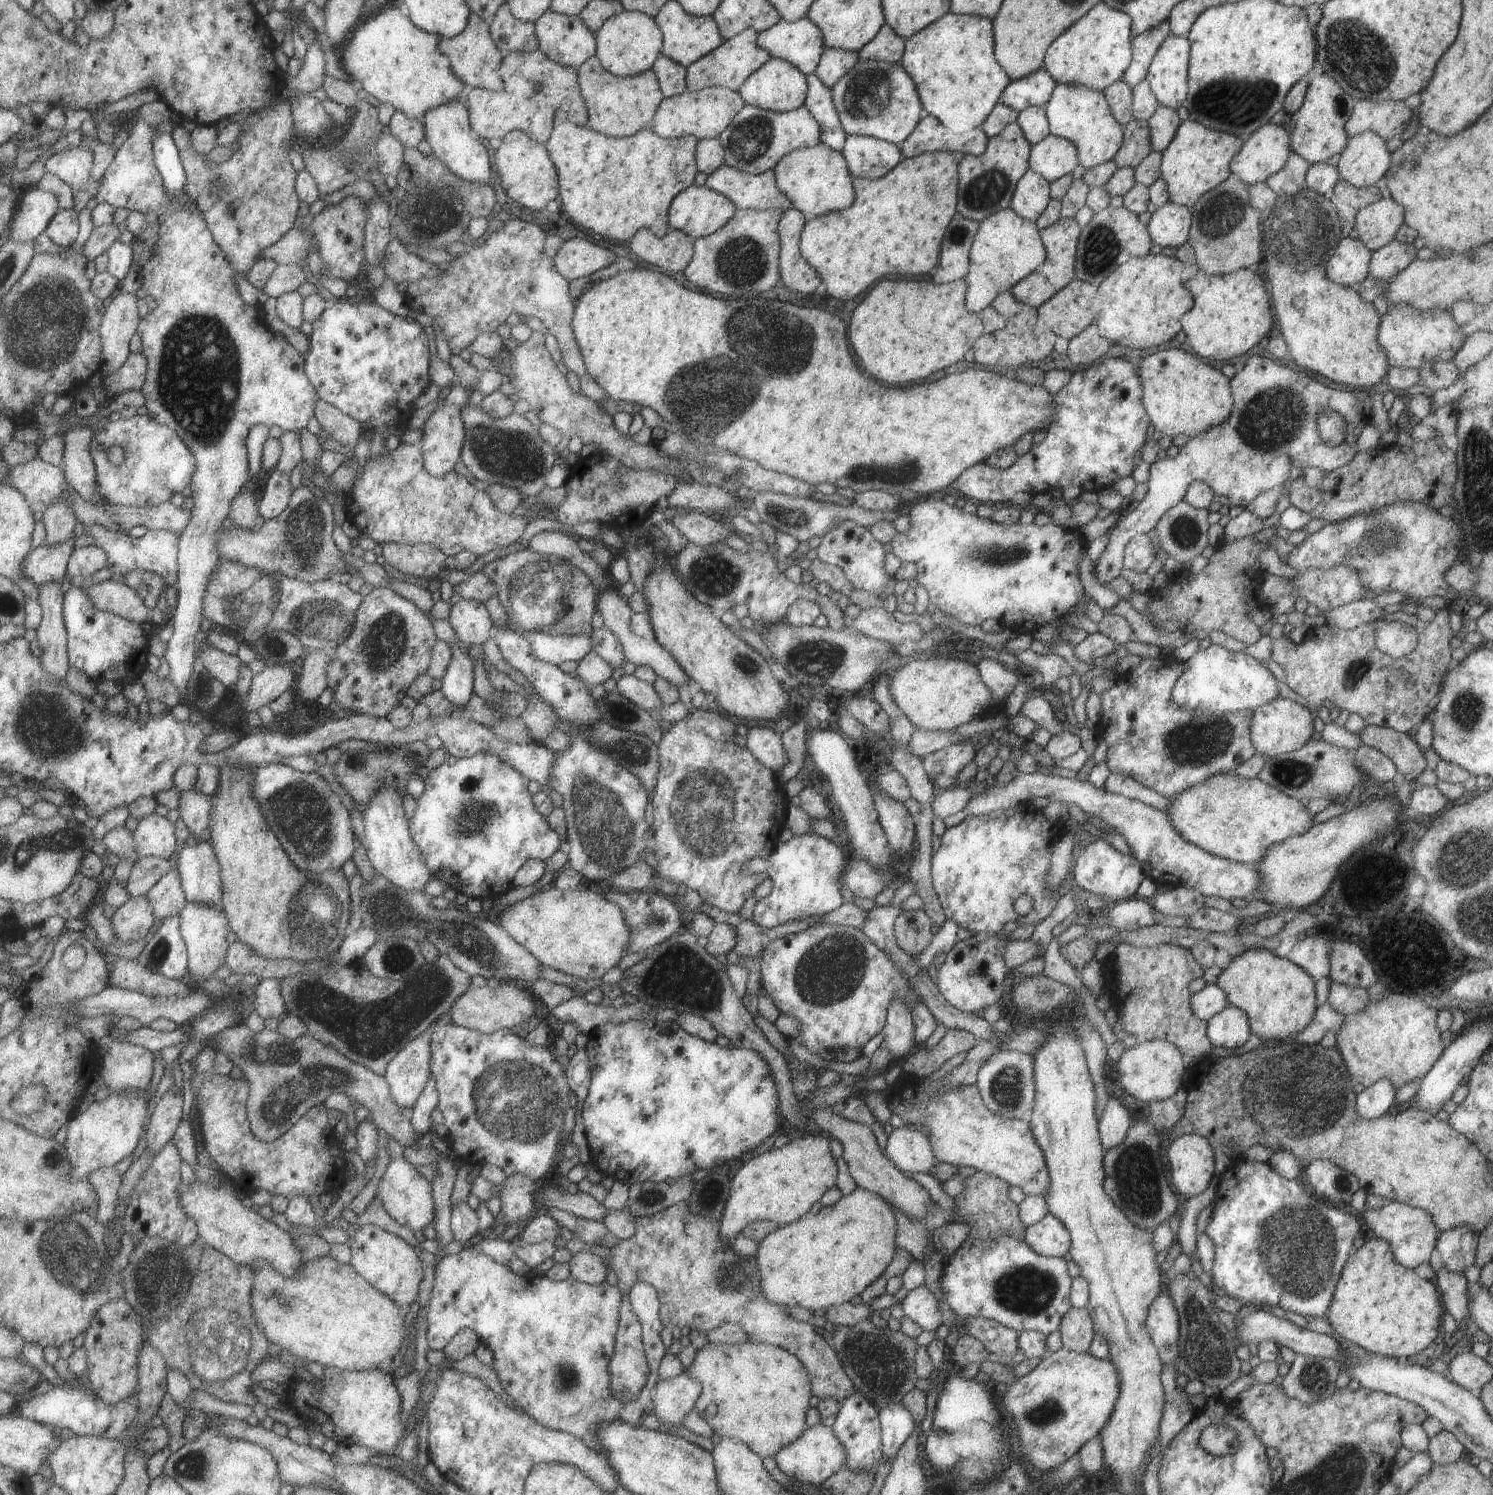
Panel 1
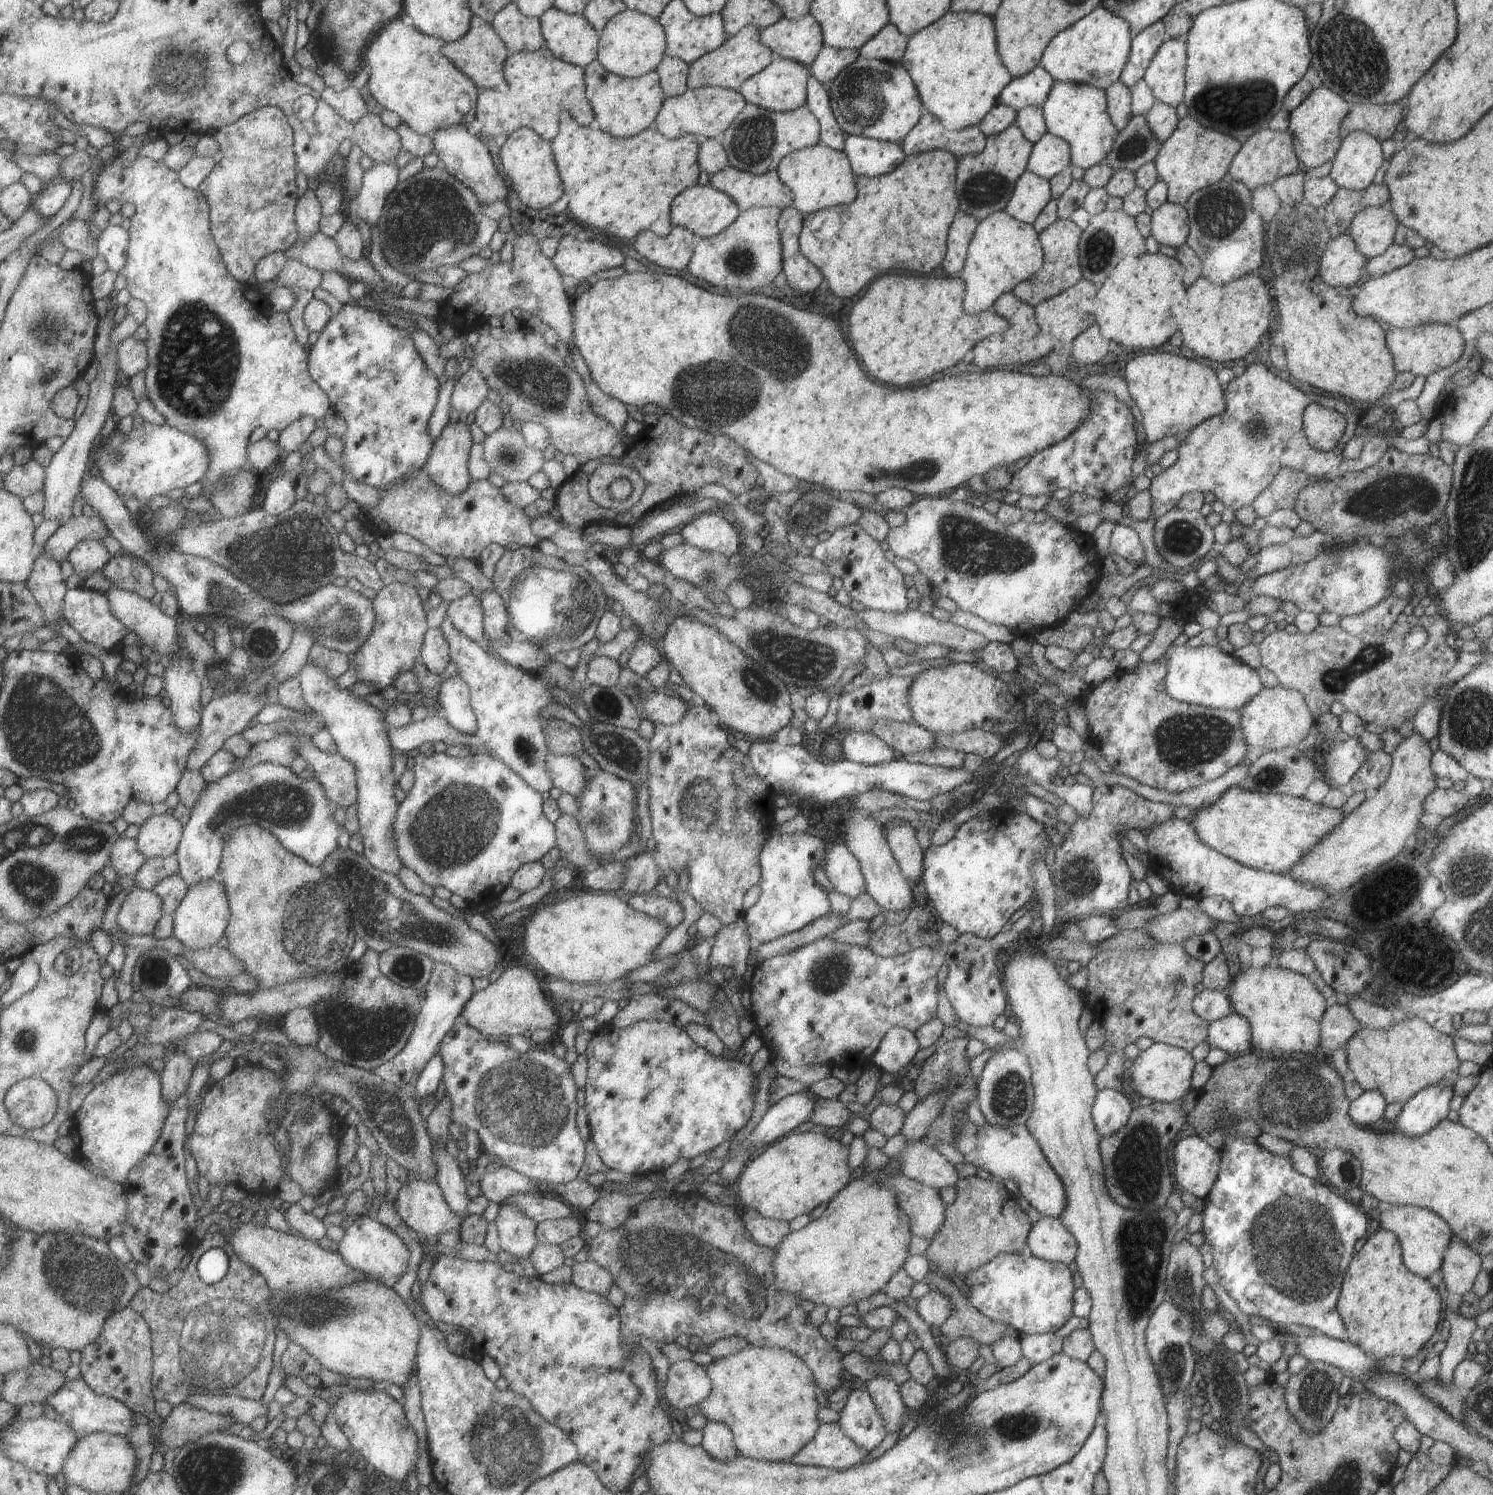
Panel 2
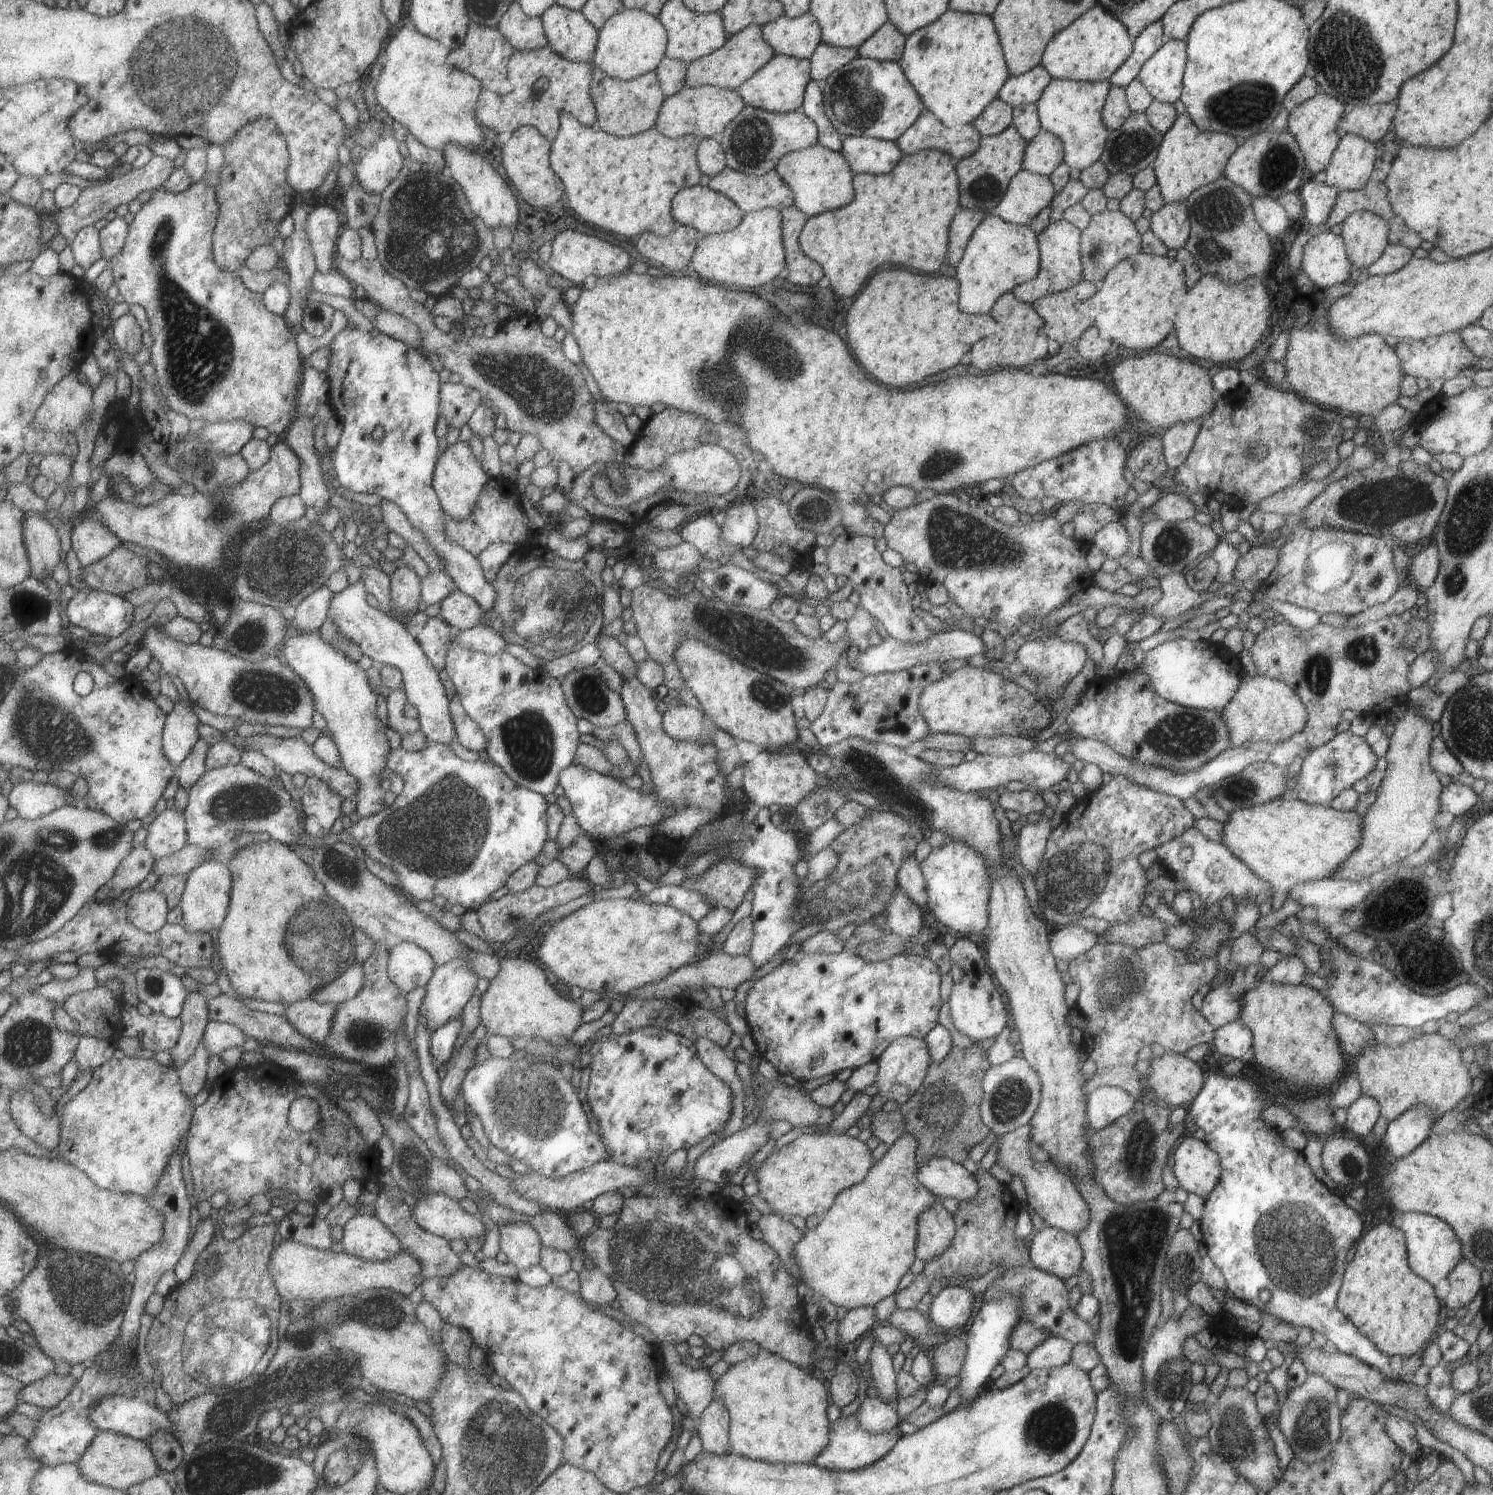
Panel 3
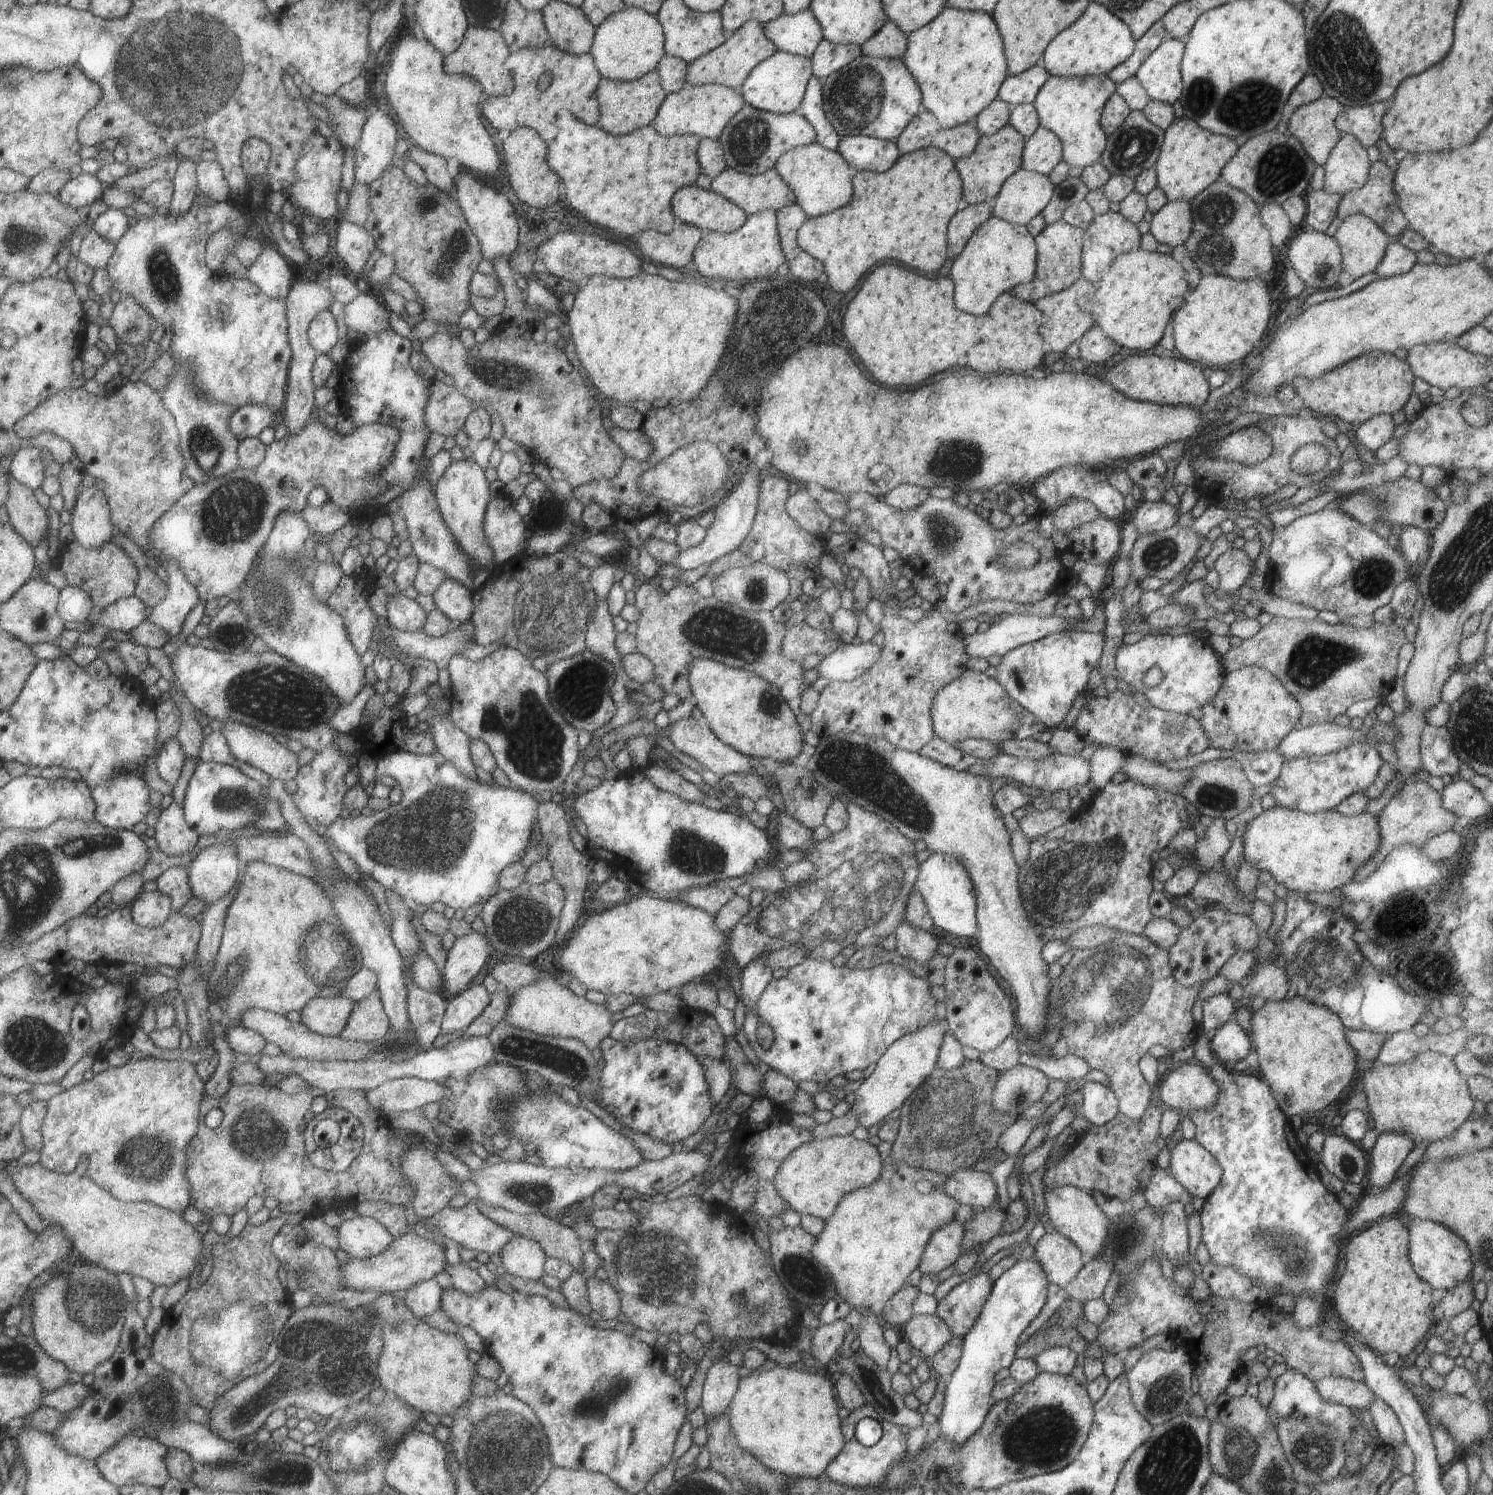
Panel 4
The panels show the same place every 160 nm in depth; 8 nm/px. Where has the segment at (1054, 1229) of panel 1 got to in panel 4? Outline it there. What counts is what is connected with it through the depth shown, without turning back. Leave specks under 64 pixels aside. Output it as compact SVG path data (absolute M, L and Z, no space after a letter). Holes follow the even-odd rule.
M1055 1230L1044 1233L1033 1248L1034 1257L1048 1282L1062 1288L1083 1266L1079 1248Z

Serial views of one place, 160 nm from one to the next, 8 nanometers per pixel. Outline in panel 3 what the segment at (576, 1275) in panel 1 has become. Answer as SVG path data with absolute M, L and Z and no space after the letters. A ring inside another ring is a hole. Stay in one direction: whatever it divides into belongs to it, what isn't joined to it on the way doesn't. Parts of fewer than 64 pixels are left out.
M584 1267L578 1272L580 1282L578 1295L592 1304L610 1304L616 1298L616 1290L612 1280L597 1267Z

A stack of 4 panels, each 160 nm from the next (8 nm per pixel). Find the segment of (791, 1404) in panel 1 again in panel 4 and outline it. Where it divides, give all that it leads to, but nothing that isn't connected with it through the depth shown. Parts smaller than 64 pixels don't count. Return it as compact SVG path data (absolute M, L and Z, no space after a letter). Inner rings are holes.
M776 1364L767 1370L739 1377L727 1415L736 1443L763 1466L786 1477L815 1478L823 1475L825 1465L845 1446L837 1417L839 1407L833 1381L823 1371L794 1370L787 1365Z

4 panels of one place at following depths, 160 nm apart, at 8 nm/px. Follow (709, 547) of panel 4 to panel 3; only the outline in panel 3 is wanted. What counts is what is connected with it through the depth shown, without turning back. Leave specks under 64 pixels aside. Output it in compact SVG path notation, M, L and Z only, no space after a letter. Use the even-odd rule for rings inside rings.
M745 498L737 500L724 511L726 516L720 526L722 539L741 548L749 547L758 529L758 518L753 501Z

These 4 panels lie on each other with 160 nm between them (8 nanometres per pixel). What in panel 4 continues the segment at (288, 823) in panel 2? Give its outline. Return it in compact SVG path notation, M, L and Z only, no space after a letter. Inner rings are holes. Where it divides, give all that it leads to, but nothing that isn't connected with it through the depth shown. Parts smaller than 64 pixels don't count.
M202 761L191 779L184 805L187 822L200 834L254 824L262 812L265 788L237 767Z

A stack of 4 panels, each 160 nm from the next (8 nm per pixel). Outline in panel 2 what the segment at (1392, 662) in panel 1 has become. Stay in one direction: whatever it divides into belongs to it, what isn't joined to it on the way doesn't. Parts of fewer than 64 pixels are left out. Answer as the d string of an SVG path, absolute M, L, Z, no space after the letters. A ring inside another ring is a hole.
M1401 613L1391 628L1384 633L1350 635L1339 625L1326 627L1318 624L1309 634L1290 634L1283 629L1277 630L1264 636L1257 648L1261 665L1273 672L1283 688L1302 694L1313 718L1329 712L1331 703L1337 701L1345 710L1358 716L1365 725L1373 722L1384 729L1397 730L1403 722L1412 721L1417 709L1427 697L1437 695L1445 683L1444 674L1448 674L1455 664L1458 649L1445 643L1449 629L1450 625L1441 613L1420 617ZM1413 625L1421 626L1427 633L1425 644L1415 650L1408 649L1404 643L1404 636Z

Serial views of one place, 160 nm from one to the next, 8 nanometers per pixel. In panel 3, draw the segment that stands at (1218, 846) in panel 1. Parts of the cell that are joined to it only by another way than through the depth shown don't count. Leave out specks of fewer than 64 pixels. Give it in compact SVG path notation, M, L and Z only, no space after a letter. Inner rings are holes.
M1275 797L1269 802L1241 807L1228 814L1228 821L1222 824L1222 843L1251 872L1265 879L1271 885L1271 911L1282 906L1289 888L1305 881L1324 879L1355 850L1360 841L1362 818L1355 811L1338 811L1329 806L1310 805L1299 799L1287 800Z

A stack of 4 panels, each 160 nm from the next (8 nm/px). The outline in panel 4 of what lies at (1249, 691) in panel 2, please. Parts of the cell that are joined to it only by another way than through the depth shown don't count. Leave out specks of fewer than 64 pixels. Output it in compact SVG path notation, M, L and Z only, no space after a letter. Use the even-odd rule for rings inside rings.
M1197 634L1172 635L1148 635L1141 638L1136 643L1130 645L1121 644L1115 651L1114 676L1121 678L1129 684L1131 688L1138 690L1154 707L1173 711L1176 713L1194 714L1198 718L1202 715L1201 707L1211 702L1227 674L1220 656L1213 650L1213 647L1205 639L1200 639ZM1151 666L1156 666L1163 673L1163 678L1158 685L1147 687L1141 681L1143 674Z

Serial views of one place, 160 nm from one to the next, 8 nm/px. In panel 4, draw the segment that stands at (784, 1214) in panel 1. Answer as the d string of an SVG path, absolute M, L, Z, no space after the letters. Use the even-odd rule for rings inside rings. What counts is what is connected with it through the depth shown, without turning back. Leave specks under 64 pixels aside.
M852 1135L811 1139L783 1158L772 1183L787 1206L799 1215L813 1215L825 1220L833 1214L844 1194L876 1181L882 1164L876 1146L855 1139Z

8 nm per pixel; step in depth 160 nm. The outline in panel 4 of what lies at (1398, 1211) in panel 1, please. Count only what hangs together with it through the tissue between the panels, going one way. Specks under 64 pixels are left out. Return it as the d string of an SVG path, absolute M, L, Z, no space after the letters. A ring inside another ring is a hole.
M1402 1215L1403 1223L1406 1226L1408 1236L1408 1257L1415 1271L1415 1274L1427 1282L1432 1289L1448 1289L1459 1284L1462 1280L1471 1279L1472 1260L1466 1242L1449 1230L1446 1226L1430 1220L1413 1218Z

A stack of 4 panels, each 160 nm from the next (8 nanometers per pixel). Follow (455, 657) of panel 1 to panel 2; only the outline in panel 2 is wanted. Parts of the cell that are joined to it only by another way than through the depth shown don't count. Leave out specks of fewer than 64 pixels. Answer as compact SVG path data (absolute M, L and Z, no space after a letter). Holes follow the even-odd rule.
M459 676L441 678L438 701L444 717L457 730L468 735L476 731L476 718L470 705L470 692L466 682Z

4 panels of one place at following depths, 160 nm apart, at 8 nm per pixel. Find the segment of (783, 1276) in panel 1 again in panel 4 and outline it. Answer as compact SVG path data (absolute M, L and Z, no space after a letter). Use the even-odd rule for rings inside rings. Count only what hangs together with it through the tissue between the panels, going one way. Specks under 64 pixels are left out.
M887 1159L886 1161L883 1161L881 1172L878 1174L876 1181L870 1182L867 1186L856 1188L855 1190L844 1194L844 1196L839 1199L833 1214L830 1214L829 1218L824 1220L823 1228L817 1235L817 1238L810 1250L811 1256L827 1269L833 1288L835 1289L836 1296L838 1297L838 1301L846 1302L851 1307L868 1307L876 1315L882 1312L885 1301L890 1296L893 1296L899 1288L905 1285L905 1279L909 1276L909 1273L918 1268L923 1247L928 1241L929 1235L938 1226L941 1226L954 1218L954 1212L958 1207L958 1202L953 1200L950 1196L947 1196L942 1191L942 1182L945 1179L945 1175L937 1174L933 1171L915 1169L914 1167L907 1166L904 1162L895 1162Z

